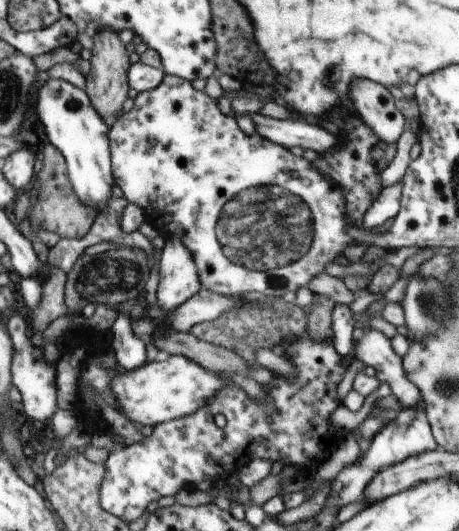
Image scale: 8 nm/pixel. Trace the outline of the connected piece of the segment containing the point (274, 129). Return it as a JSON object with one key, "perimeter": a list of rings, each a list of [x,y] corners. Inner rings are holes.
{"perimeter":[[[260,113],[248,114],[256,134],[274,144],[283,145],[285,149],[298,146],[301,150],[310,148],[320,154],[330,150],[334,142],[338,142],[338,136],[332,138],[328,132],[315,124],[306,124],[300,120],[276,120]]]}

